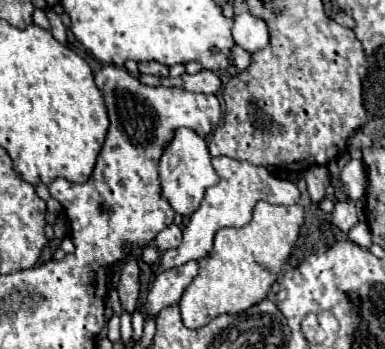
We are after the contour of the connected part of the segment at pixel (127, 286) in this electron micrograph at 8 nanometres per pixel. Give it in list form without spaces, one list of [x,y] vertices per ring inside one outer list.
[[[129,258],[129,260],[123,264],[121,280],[119,280],[119,286],[117,286],[121,304],[123,304],[123,308],[125,308],[129,314],[133,314],[135,308],[137,308],[139,288],[141,288],[141,284],[139,284],[139,266],[137,266],[137,260],[135,260],[135,258]]]

